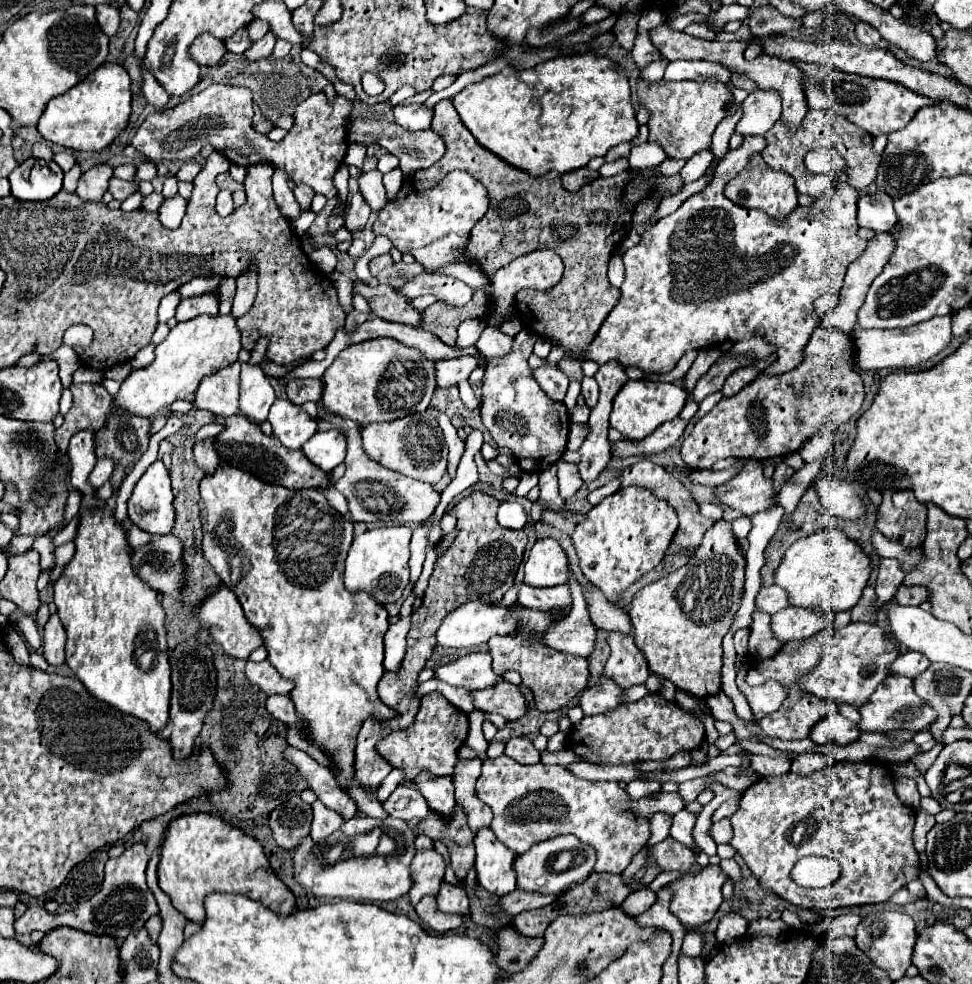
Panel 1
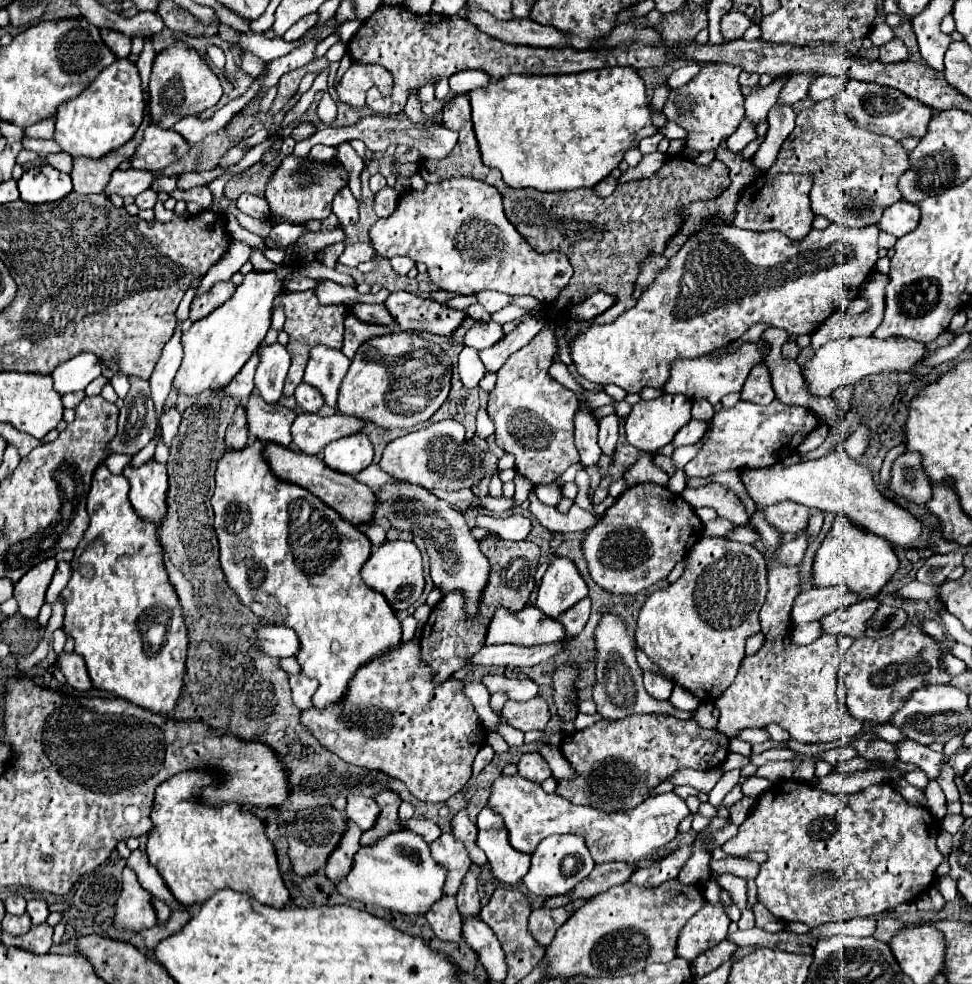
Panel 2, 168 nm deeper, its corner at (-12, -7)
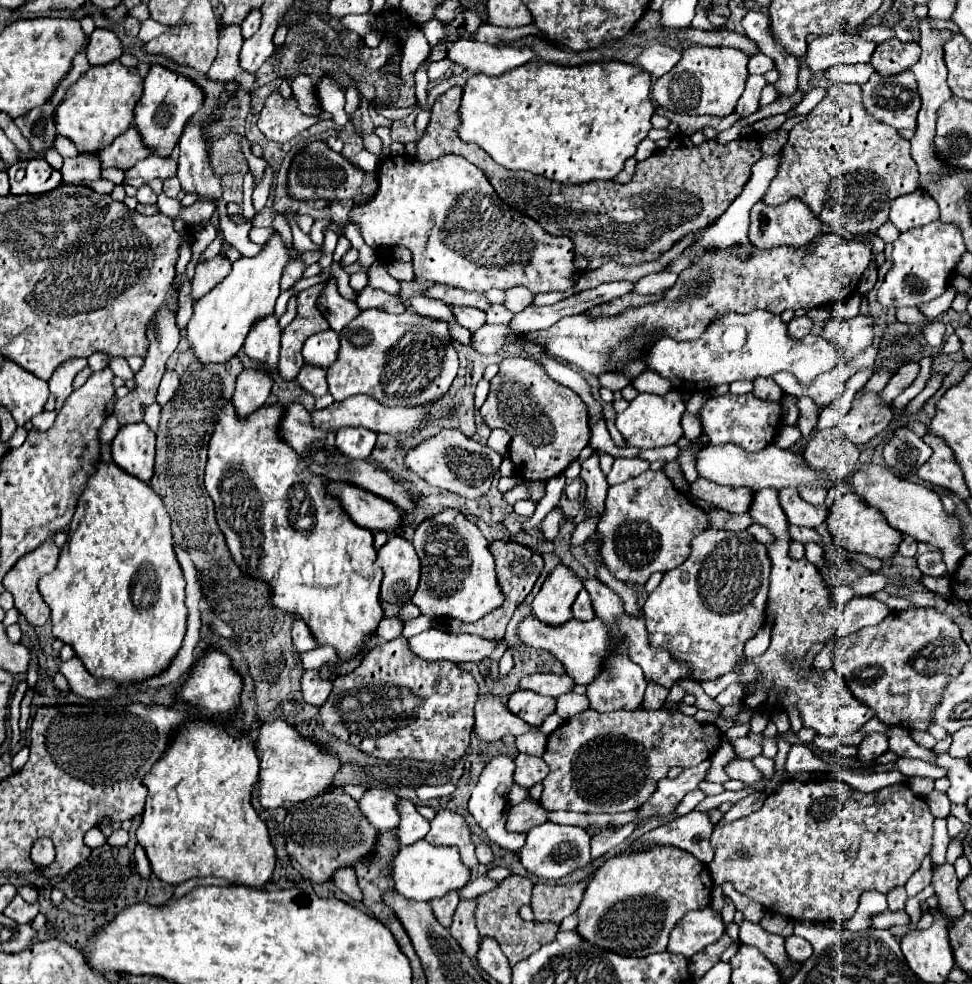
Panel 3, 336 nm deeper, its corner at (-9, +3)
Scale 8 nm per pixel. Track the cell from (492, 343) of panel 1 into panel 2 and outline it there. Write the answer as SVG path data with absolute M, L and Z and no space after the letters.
M477 322L465 334L465 346L473 346L483 350L487 346L495 346L503 338L503 328L497 322Z

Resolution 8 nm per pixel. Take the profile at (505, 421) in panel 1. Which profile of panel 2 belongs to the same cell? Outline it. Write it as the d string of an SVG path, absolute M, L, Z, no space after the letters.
M547 320L541 334L537 334L537 338L533 338L533 342L529 342L529 346L523 346L521 350L513 352L507 362L497 370L497 384L495 388L489 392L489 418L495 424L495 442L499 448L503 448L505 452L515 456L515 470L521 472L525 478L531 480L533 486L539 484L551 484L555 482L571 464L579 462L579 452L575 448L575 440L573 440L573 416L577 410L577 396L575 392L571 392L569 388L565 388L563 384L559 384L557 380L553 380L547 372L549 364L553 362L553 354L555 350L555 322Z

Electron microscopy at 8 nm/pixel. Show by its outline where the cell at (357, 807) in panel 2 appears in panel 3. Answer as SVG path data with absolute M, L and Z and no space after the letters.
M370 788L360 804L360 810L366 814L366 818L380 830L392 830L400 822L400 812L398 812L398 802L400 796L396 796L390 790L380 790L380 788Z

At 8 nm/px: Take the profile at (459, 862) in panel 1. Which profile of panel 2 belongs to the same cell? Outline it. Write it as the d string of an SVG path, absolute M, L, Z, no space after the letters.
M471 864L469 874L463 878L463 884L461 884L459 892L457 892L457 906L459 906L461 916L475 916L481 910L479 894L477 894L479 874L481 874L481 866Z

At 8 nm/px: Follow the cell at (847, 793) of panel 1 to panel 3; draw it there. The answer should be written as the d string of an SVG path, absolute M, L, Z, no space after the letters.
M830 778L810 782L786 780L778 792L766 798L758 812L714 828L710 838L714 860L708 868L716 886L730 882L740 894L760 902L770 912L792 920L848 922L858 908L862 892L876 890L886 894L908 882L932 848L932 824L934 816L928 804L908 784L894 784L864 794Z

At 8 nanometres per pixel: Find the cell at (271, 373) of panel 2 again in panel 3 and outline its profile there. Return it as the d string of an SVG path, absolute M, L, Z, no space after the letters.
M274 314L264 316L264 320L258 320L250 330L250 336L244 340L246 354L256 362L276 366L280 358L280 332L278 318Z

